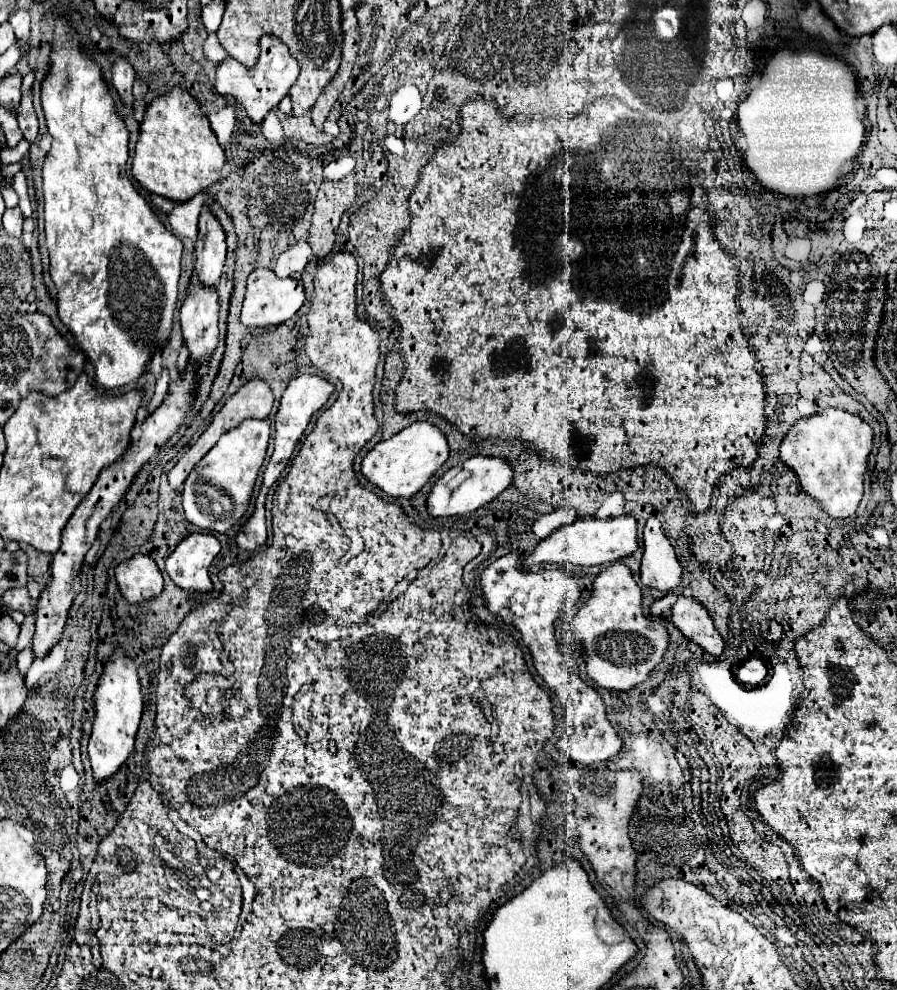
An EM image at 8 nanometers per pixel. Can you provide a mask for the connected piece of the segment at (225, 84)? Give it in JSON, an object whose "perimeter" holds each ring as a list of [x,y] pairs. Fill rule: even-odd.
{"perimeter":[[[262,35],[260,57],[254,67],[244,67],[236,59],[228,57],[216,67],[216,91],[224,97],[234,97],[248,113],[254,123],[260,123],[270,109],[274,109],[280,99],[288,93],[298,77],[298,61],[290,57],[288,47],[274,35]]]}

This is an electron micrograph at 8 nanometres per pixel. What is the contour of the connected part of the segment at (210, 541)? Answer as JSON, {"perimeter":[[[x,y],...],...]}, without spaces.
{"perimeter":[[[188,533],[166,559],[170,579],[186,591],[210,591],[208,567],[220,553],[220,541],[210,533]]]}

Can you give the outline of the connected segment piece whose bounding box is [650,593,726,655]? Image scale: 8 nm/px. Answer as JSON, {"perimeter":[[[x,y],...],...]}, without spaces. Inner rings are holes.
{"perimeter":[[[668,593],[650,607],[650,613],[672,621],[688,639],[696,641],[708,653],[722,655],[726,643],[714,627],[708,609],[698,599]]]}

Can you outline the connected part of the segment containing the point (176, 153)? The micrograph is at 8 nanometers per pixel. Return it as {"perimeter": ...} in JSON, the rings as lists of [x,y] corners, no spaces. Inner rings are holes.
{"perimeter":[[[176,85],[148,105],[132,161],[132,175],[146,191],[170,201],[188,201],[220,179],[224,161],[208,117],[184,87]]]}

